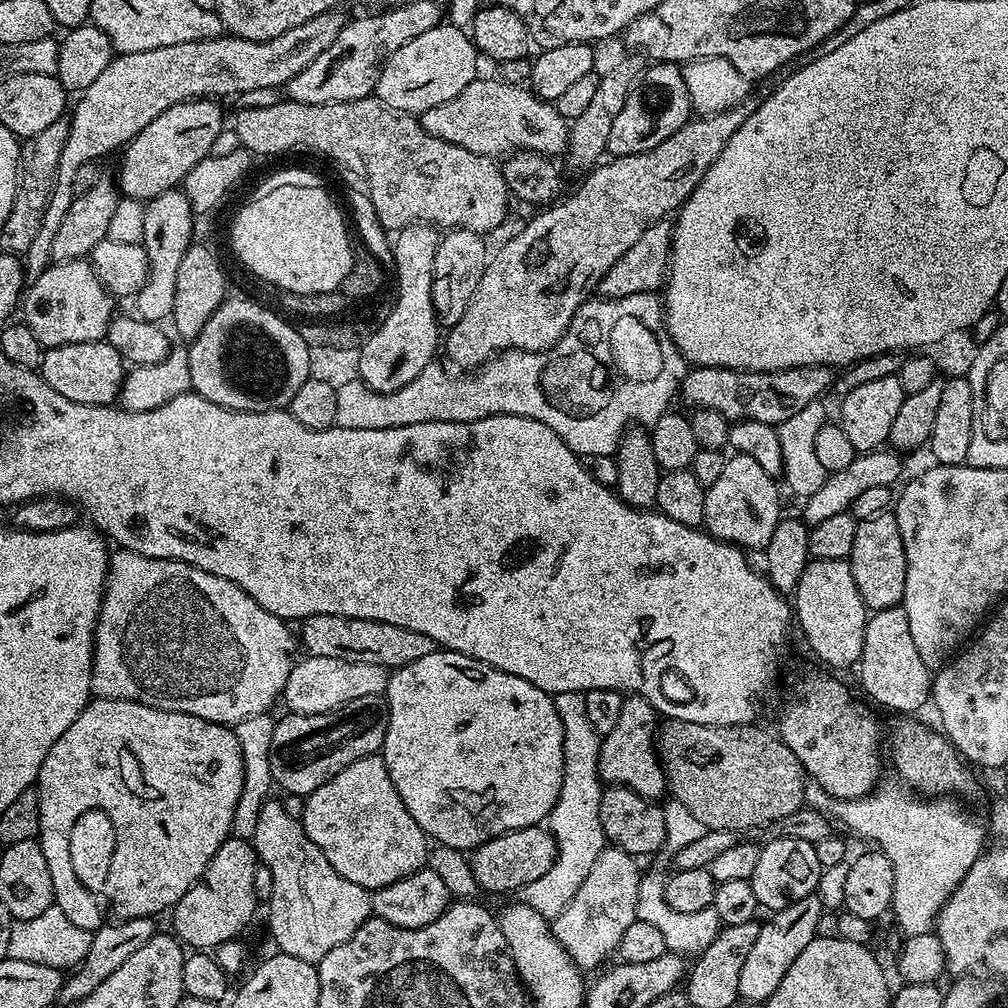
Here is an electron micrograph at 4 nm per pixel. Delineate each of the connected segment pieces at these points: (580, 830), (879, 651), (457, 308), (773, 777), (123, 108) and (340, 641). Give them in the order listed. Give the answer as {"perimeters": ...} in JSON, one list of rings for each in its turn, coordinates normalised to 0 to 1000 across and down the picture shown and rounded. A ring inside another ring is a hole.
{"perimeters":[[[[578,687],[551,688],[554,712],[558,716],[558,744],[560,745],[560,771],[554,796],[548,802],[542,817],[552,832],[552,854],[530,875],[518,879],[510,889],[513,894],[526,903],[534,903],[540,912],[547,915],[569,891],[573,879],[585,867],[585,859],[592,847],[601,840],[595,809],[591,803],[593,797],[593,767],[591,751],[593,749],[593,731],[585,712],[581,709],[581,692]]],[[[895,601],[871,605],[862,610],[851,666],[858,688],[867,697],[885,706],[909,708],[916,698],[922,697],[925,671],[919,657],[915,657],[915,649],[911,649],[907,641],[907,632],[903,630],[903,613],[899,613],[899,605]]],[[[445,226],[437,235],[435,252],[431,252],[431,272],[429,273],[429,299],[434,318],[441,326],[449,325],[458,315],[474,280],[486,257],[486,246],[480,243],[481,235],[465,226]]],[[[660,713],[653,722],[653,749],[666,793],[677,796],[701,823],[739,823],[766,816],[787,808],[800,798],[800,767],[788,752],[788,744],[775,736],[773,729],[753,722],[753,717],[728,720],[700,720],[692,716]]],[[[340,11],[320,12],[304,22],[300,26],[292,26],[292,30],[284,30],[284,34],[276,34],[276,38],[271,40],[245,40],[236,38],[229,34],[223,34],[211,40],[197,40],[196,42],[177,42],[177,46],[157,46],[157,50],[141,50],[137,54],[125,54],[124,52],[112,55],[109,65],[97,73],[94,81],[89,81],[85,89],[78,92],[79,99],[69,111],[67,119],[67,136],[62,145],[62,157],[58,157],[58,169],[56,170],[56,182],[52,185],[52,191],[46,200],[46,212],[42,212],[42,224],[38,224],[38,232],[34,240],[22,252],[24,263],[25,283],[38,280],[47,266],[53,262],[52,245],[54,235],[62,220],[65,216],[65,211],[69,209],[71,203],[71,182],[73,173],[80,165],[92,161],[102,160],[102,155],[107,155],[111,150],[122,148],[143,126],[148,125],[151,118],[156,117],[163,109],[167,109],[175,102],[185,102],[190,99],[200,99],[203,97],[219,97],[218,95],[229,95],[235,97],[242,90],[255,89],[260,86],[272,86],[281,88],[319,50],[327,47],[327,42],[335,38],[335,34],[341,29],[343,16]]],[[[312,609],[305,611],[297,623],[296,635],[305,650],[339,653],[343,657],[371,657],[371,661],[386,665],[407,661],[407,657],[415,657],[415,653],[423,653],[423,649],[435,643],[431,636],[423,633],[423,629],[415,629],[415,625],[403,625],[399,621],[387,621],[387,617],[371,617],[346,611]]]]}

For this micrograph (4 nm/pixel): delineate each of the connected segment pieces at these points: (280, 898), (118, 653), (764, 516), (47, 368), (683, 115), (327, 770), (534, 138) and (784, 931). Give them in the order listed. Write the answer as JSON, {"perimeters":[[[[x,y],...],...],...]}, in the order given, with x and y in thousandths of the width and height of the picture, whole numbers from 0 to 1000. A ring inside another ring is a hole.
{"perimeters":[[[[263,796],[260,804],[256,804],[256,820],[248,836],[254,843],[257,856],[263,857],[272,870],[272,883],[268,883],[264,901],[266,921],[270,924],[270,933],[277,943],[316,957],[317,952],[323,950],[327,942],[331,942],[331,938],[339,938],[339,935],[343,935],[343,931],[347,931],[351,923],[355,923],[355,919],[359,919],[369,909],[369,885],[355,879],[355,875],[347,875],[347,871],[339,871],[339,867],[335,867],[335,863],[323,855],[323,847],[319,847],[319,843],[308,835],[301,816],[288,812],[277,796]]],[[[115,546],[110,549],[107,558],[107,573],[103,576],[103,592],[99,598],[99,608],[95,618],[95,630],[91,641],[91,689],[100,694],[128,694],[145,700],[153,700],[157,704],[169,704],[195,710],[213,718],[232,720],[244,712],[263,709],[270,697],[279,693],[284,673],[288,673],[288,665],[292,658],[290,646],[296,643],[295,636],[285,618],[277,615],[268,605],[256,601],[244,585],[240,585],[232,577],[224,573],[216,573],[216,569],[208,569],[196,562],[188,562],[176,556],[161,554],[145,554],[136,548]]],[[[726,450],[719,455],[716,462],[716,471],[713,472],[712,478],[708,478],[701,484],[698,489],[700,494],[700,510],[698,511],[697,523],[702,531],[717,536],[719,540],[729,540],[735,546],[750,544],[757,546],[764,538],[764,533],[768,531],[768,526],[776,514],[774,508],[774,488],[770,485],[771,477],[748,454]]],[[[106,336],[73,339],[47,346],[40,356],[38,368],[50,387],[58,387],[58,391],[62,391],[62,395],[69,395],[69,399],[111,403],[119,396],[119,385],[123,382],[125,372],[125,358],[117,351],[117,347],[113,347],[113,343],[107,341]]],[[[647,62],[627,84],[609,125],[605,125],[602,150],[607,155],[624,155],[649,149],[653,141],[661,141],[669,129],[673,129],[688,114],[685,89],[681,89],[681,77],[676,64]]],[[[381,690],[351,692],[351,696],[343,696],[343,700],[319,708],[282,708],[282,711],[274,714],[272,732],[268,736],[270,773],[277,781],[278,778],[282,781],[283,787],[291,786],[304,792],[309,786],[315,784],[315,780],[327,776],[327,772],[331,772],[335,764],[343,764],[347,756],[374,749],[380,743],[384,723],[385,695]]],[[[495,77],[468,79],[458,93],[446,97],[446,101],[427,105],[427,109],[416,112],[415,118],[423,133],[479,155],[496,157],[517,150],[552,157],[555,151],[557,154],[563,149],[565,123],[554,113],[551,102],[539,99],[527,86],[504,83]]],[[[807,887],[765,906],[763,913],[754,917],[752,931],[748,931],[748,938],[744,938],[744,946],[740,946],[740,954],[736,954],[736,967],[732,969],[732,982],[739,993],[757,994],[772,982],[772,974],[780,970],[780,962],[788,958],[788,950],[792,950],[814,924],[813,908],[818,905],[813,889]]]]}

